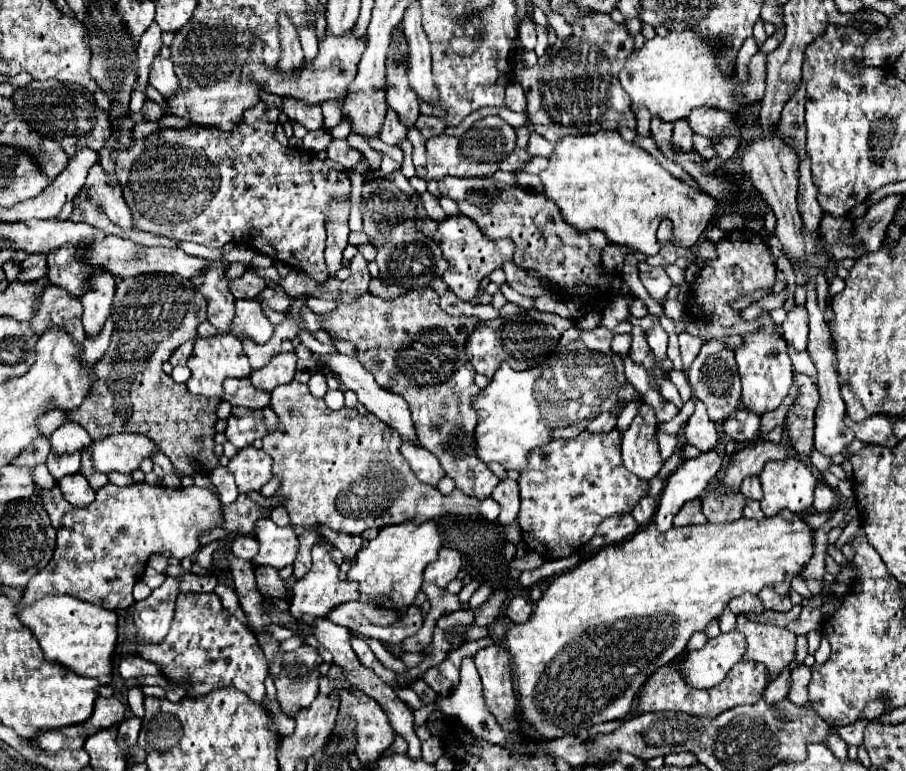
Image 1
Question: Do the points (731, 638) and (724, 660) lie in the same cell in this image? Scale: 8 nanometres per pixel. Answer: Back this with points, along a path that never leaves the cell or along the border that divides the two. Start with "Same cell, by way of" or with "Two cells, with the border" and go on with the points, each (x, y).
Same cell, by way of (724, 649)

